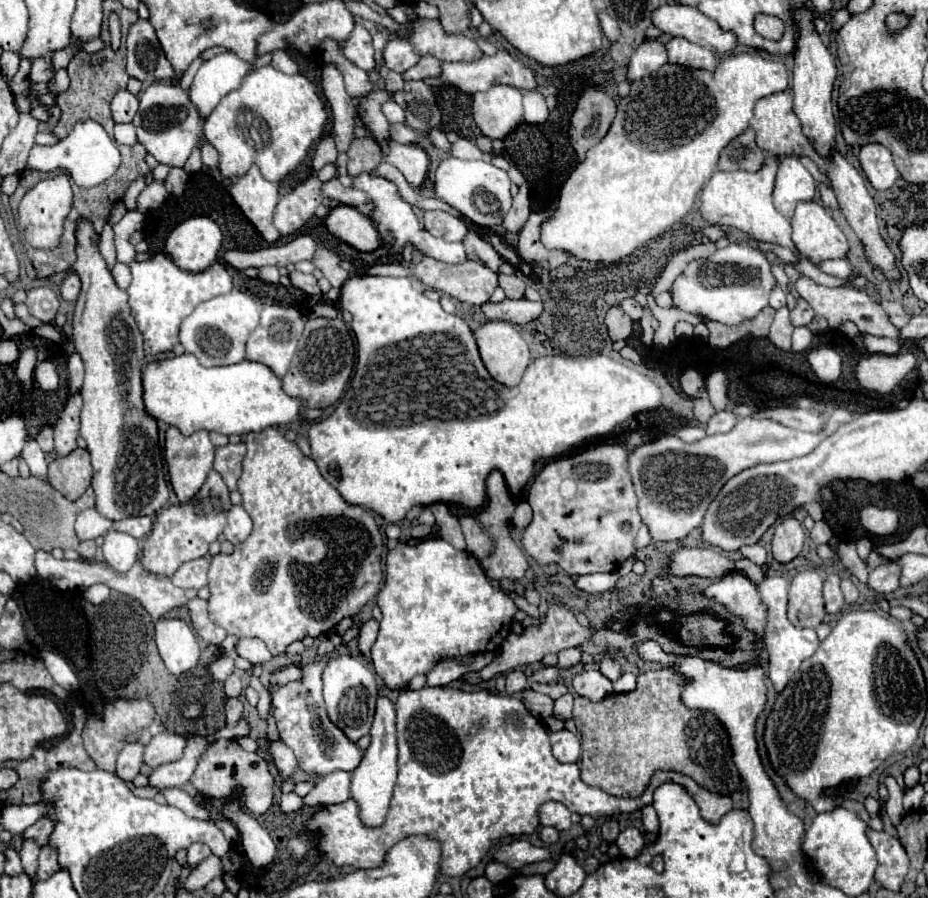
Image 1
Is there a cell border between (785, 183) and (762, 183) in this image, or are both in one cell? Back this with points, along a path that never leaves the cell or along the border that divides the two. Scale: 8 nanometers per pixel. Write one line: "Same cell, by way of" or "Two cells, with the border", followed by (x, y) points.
Two cells, with the border (778, 158), (779, 162), (777, 163), (773, 187), (773, 203), (776, 210), (779, 210), (786, 218), (791, 219)

